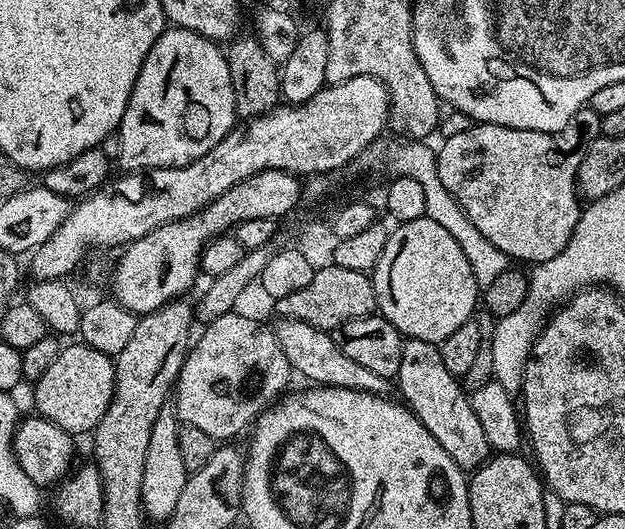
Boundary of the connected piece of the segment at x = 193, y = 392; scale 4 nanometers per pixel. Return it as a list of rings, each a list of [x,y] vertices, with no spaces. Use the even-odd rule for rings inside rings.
[[[240,311],[206,322],[203,334],[194,338],[179,376],[175,378],[173,408],[184,425],[205,431],[216,443],[227,443],[250,426],[264,408],[284,396],[293,378],[291,364],[277,343],[270,324],[262,325]],[[247,393],[259,393],[259,401],[247,401]]]

